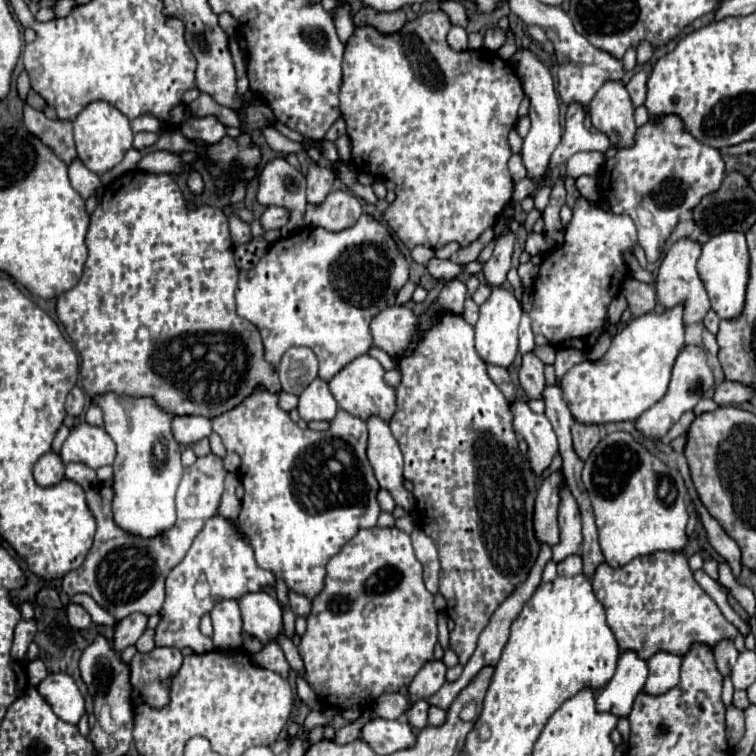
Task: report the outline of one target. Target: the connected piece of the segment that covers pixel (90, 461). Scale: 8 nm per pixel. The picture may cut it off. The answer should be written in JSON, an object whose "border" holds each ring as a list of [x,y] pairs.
{"border":[[[86,422],[70,430],[60,452],[64,464],[80,462],[94,470],[112,464],[114,456],[116,456],[116,448],[112,438],[106,434],[106,430],[98,426],[90,426]]]}

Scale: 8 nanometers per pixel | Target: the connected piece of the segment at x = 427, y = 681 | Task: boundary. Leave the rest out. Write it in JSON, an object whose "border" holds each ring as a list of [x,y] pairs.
{"border":[[[428,660],[412,680],[408,688],[410,702],[416,702],[420,698],[426,698],[440,690],[440,686],[446,682],[446,664],[442,660]]]}

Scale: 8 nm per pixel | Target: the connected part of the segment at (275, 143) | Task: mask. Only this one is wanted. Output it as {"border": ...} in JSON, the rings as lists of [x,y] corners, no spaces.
{"border":[[[266,126],[266,128],[262,130],[262,134],[264,134],[268,146],[270,146],[272,150],[276,150],[276,152],[290,154],[290,152],[298,152],[298,150],[302,150],[302,146],[300,146],[298,142],[288,140],[286,136],[282,136],[282,134],[280,134],[278,130],[274,130],[274,128],[268,128],[268,126]]]}

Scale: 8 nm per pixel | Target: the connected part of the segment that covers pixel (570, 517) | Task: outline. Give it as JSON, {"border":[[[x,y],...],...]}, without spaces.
{"border":[[[564,482],[564,490],[560,490],[558,524],[560,524],[560,542],[552,546],[554,562],[562,562],[566,556],[576,554],[582,544],[582,520],[580,520],[578,502],[568,490],[566,482]]]}

